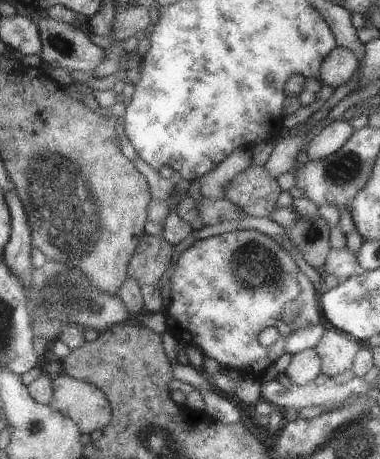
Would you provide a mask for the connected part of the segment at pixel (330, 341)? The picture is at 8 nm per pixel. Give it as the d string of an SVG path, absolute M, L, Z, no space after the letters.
M340 328L325 329L322 339L315 345L322 360L321 373L328 378L352 369L356 354L363 343Z

